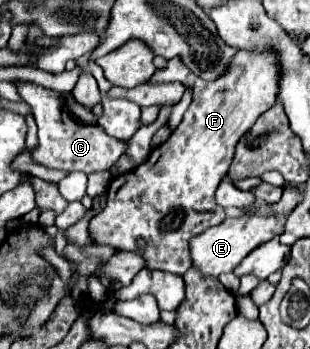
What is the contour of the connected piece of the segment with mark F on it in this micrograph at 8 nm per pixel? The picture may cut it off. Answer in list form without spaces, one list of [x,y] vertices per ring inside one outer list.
[[[240,50],[240,52],[236,52],[236,56],[230,60],[226,72],[224,72],[222,76],[218,76],[218,80],[198,80],[198,78],[196,78],[194,84],[192,84],[192,88],[194,88],[194,100],[192,100],[188,112],[184,114],[180,126],[178,126],[178,128],[172,132],[172,136],[168,138],[168,142],[164,142],[162,146],[154,148],[154,150],[150,152],[150,156],[146,158],[146,162],[142,162],[138,168],[134,168],[134,170],[130,170],[130,172],[126,172],[126,174],[122,174],[122,176],[112,178],[112,182],[110,182],[110,186],[108,186],[108,204],[106,204],[106,208],[90,220],[90,236],[92,236],[92,240],[94,240],[96,244],[108,244],[108,246],[112,246],[112,248],[116,248],[116,250],[138,252],[138,254],[146,260],[146,268],[152,268],[152,270],[158,268],[158,270],[166,270],[166,272],[172,272],[172,274],[178,274],[178,276],[182,276],[182,274],[192,266],[190,252],[188,252],[188,240],[190,240],[192,236],[204,232],[206,228],[210,228],[210,226],[214,226],[214,224],[220,224],[220,222],[226,218],[226,212],[214,202],[214,192],[216,192],[218,184],[222,182],[222,178],[224,178],[226,172],[228,172],[228,166],[230,166],[230,162],[232,162],[232,156],[234,156],[234,148],[236,148],[236,144],[238,144],[238,138],[242,138],[242,136],[254,126],[254,122],[258,120],[260,114],[264,114],[268,108],[272,108],[272,106],[276,104],[276,94],[278,94],[278,62],[274,60],[274,54],[270,54],[270,52],[250,54],[250,52]]]

